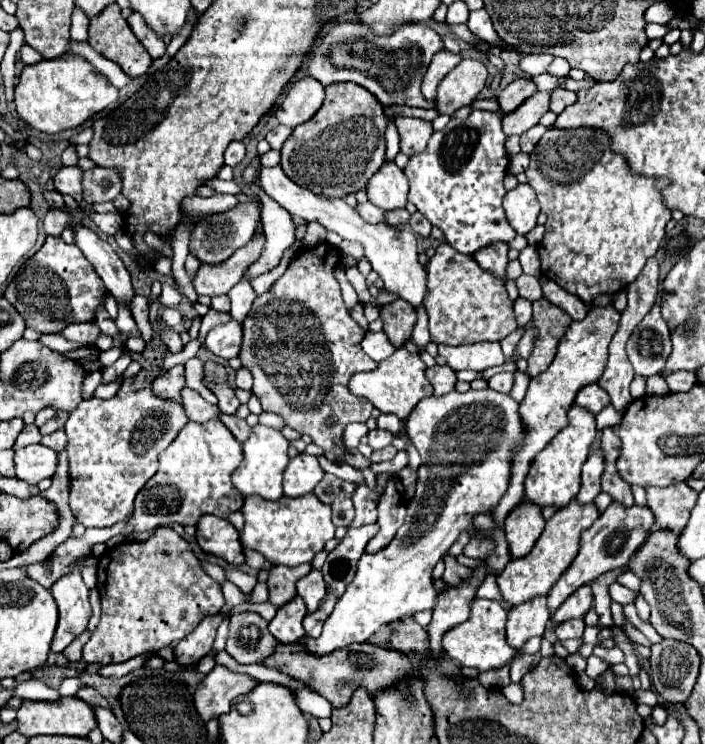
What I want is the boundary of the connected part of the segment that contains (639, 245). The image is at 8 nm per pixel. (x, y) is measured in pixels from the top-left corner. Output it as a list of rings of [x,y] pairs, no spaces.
[[[553,128],[543,134],[531,152],[531,164],[525,170],[527,182],[537,192],[541,210],[547,214],[545,236],[537,246],[541,274],[557,282],[563,290],[577,294],[585,304],[591,304],[599,294],[617,292],[631,284],[643,270],[647,256],[655,256],[665,236],[665,226],[671,220],[671,210],[663,206],[663,188],[669,186],[671,180],[633,174],[625,158],[613,152],[609,144],[611,138],[605,130]]]

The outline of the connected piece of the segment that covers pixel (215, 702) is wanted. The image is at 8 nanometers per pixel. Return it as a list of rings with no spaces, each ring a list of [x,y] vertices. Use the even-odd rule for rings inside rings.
[[[215,666],[209,676],[205,676],[193,696],[197,714],[203,718],[203,722],[209,722],[213,718],[219,718],[221,714],[227,714],[231,700],[249,692],[257,682],[249,676],[235,674],[227,670],[225,666]]]

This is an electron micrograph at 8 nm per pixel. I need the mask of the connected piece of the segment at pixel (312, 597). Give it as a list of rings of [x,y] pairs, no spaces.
[[[311,570],[305,578],[301,578],[297,582],[297,594],[305,600],[307,610],[315,612],[317,606],[321,604],[321,600],[325,598],[325,582],[323,582],[323,574],[319,570]]]

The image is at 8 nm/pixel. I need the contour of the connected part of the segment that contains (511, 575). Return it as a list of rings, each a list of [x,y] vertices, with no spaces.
[[[571,500],[569,506],[559,508],[547,520],[545,530],[539,536],[539,540],[535,542],[533,550],[527,556],[519,558],[519,560],[511,560],[507,564],[507,568],[503,570],[503,574],[497,576],[497,586],[499,586],[501,596],[509,604],[515,606],[515,604],[531,600],[537,594],[547,594],[551,590],[551,586],[561,578],[561,574],[569,568],[569,564],[573,562],[573,558],[577,556],[581,534],[585,530],[589,530],[599,516],[601,516],[601,512],[597,510],[597,506],[593,502],[589,502],[587,506],[583,506],[577,500]]]

